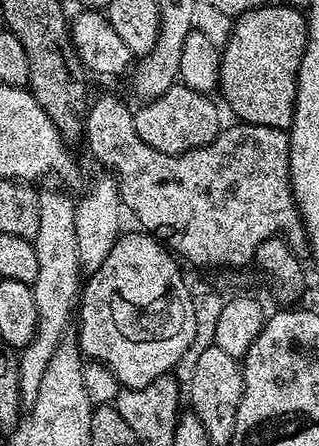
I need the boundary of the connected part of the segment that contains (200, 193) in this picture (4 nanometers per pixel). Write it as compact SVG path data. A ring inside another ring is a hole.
M101 95L97 100L88 104L85 113L84 142L89 142L89 151L102 163L102 168L108 169L115 176L121 188L121 201L126 212L129 211L138 219L140 226L153 238L161 240L174 256L180 257L186 264L194 263L197 267L245 267L253 263L253 254L263 241L277 236L292 236L292 231L300 232L303 224L301 212L297 210L297 202L293 199L293 186L289 180L289 132L279 127L255 125L254 123L234 122L234 127L226 126L207 145L184 151L181 155L168 155L159 153L159 149L151 149L135 133L133 128L133 111L121 99L112 99L109 95Z

